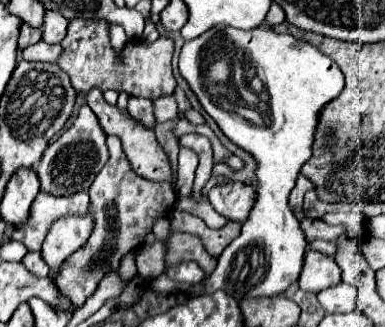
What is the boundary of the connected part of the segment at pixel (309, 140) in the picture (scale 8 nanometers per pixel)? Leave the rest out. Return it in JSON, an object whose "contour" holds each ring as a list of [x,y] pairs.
{"contour":[[[217,25],[205,31],[201,37],[187,41],[179,55],[179,71],[201,101],[203,109],[217,121],[221,131],[235,145],[243,147],[257,159],[257,203],[249,219],[243,223],[241,235],[223,249],[217,269],[203,283],[203,291],[211,295],[223,289],[237,301],[281,295],[293,283],[297,283],[307,251],[301,221],[289,209],[287,195],[295,185],[301,165],[311,157],[319,111],[343,89],[343,73],[331,57],[321,53],[317,47],[295,39],[293,35],[279,35],[265,27],[243,31],[227,25]]]}

